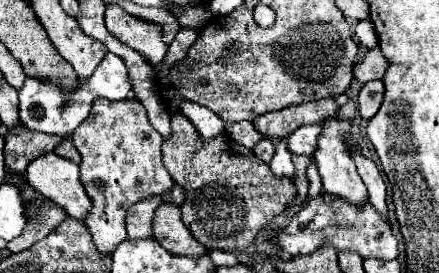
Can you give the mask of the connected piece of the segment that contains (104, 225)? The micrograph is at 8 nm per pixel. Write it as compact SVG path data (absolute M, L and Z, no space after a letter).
M95 99L89 119L73 131L71 141L81 153L81 183L87 195L93 199L93 211L85 219L93 243L101 253L111 253L125 235L125 213L127 209L143 199L163 195L175 183L161 161L163 137L149 123L145 107L135 99L109 101Z

